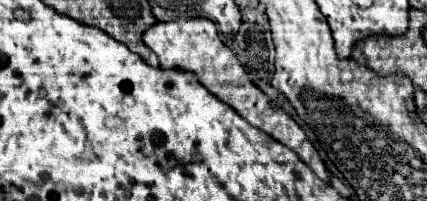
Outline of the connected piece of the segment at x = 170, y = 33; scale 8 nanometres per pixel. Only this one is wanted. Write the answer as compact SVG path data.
M201 17L199 19L181 19L181 21L171 21L171 23L157 23L149 31L145 31L143 41L159 57L159 63L163 69L181 69L181 71L195 73L197 81L205 89L209 89L209 93L213 93L217 99L221 99L223 103L233 107L243 119L247 119L247 123L265 131L269 137L273 137L275 141L279 141L285 147L289 147L291 151L295 151L299 155L299 159L303 163L307 163L319 179L329 183L327 169L325 169L319 153L315 151L315 147L309 143L305 131L285 111L275 107L259 87L255 87L249 81L249 77L247 77L245 69L241 67L241 63L237 61L235 53L221 43L215 23L211 23L209 19L201 19Z

